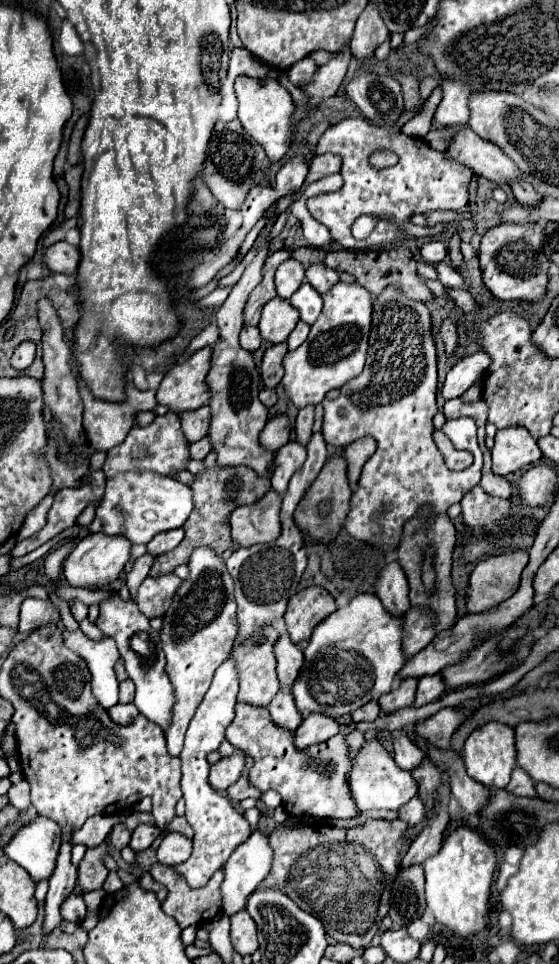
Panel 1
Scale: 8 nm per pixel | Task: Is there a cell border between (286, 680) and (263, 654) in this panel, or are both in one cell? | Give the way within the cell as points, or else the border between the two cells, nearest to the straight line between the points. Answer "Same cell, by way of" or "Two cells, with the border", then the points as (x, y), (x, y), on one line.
Two cells, with the border (280, 630), (280, 637), (277, 637), (273, 649), (277, 660), (277, 675), (282, 690)

